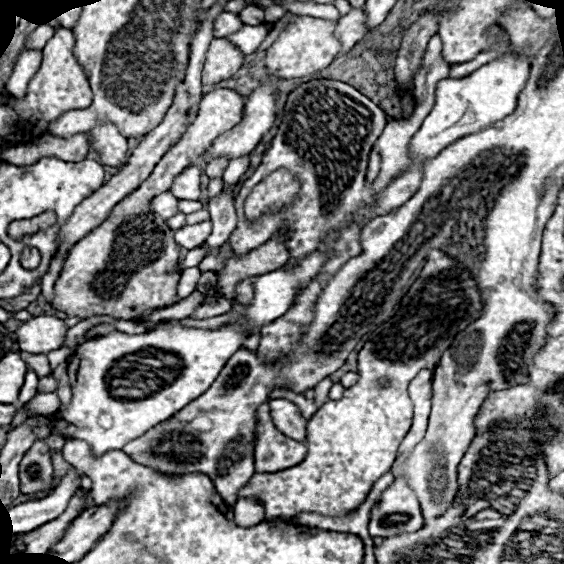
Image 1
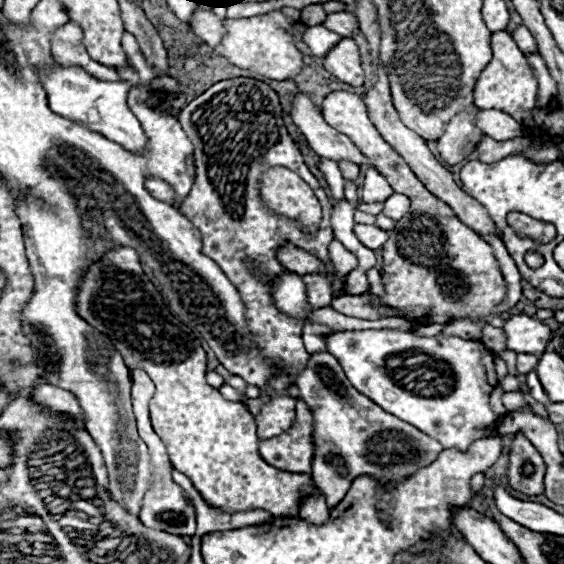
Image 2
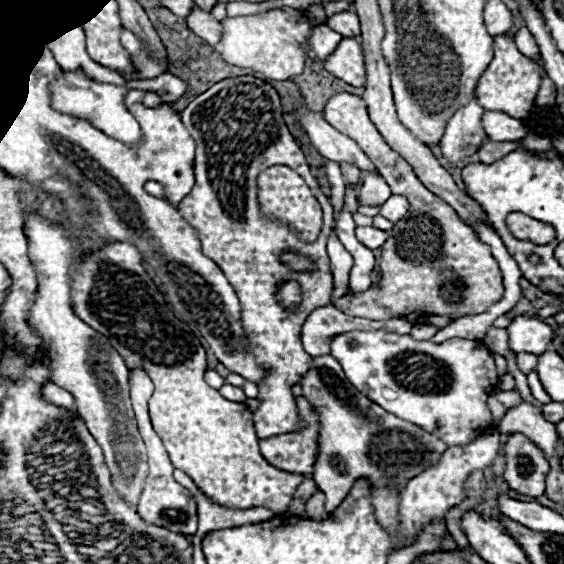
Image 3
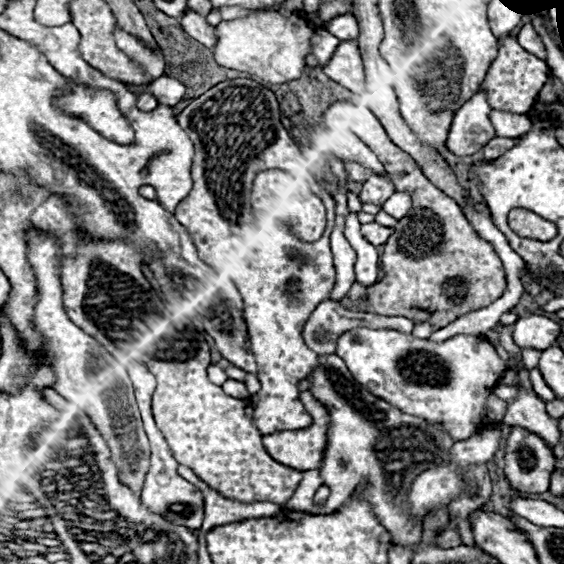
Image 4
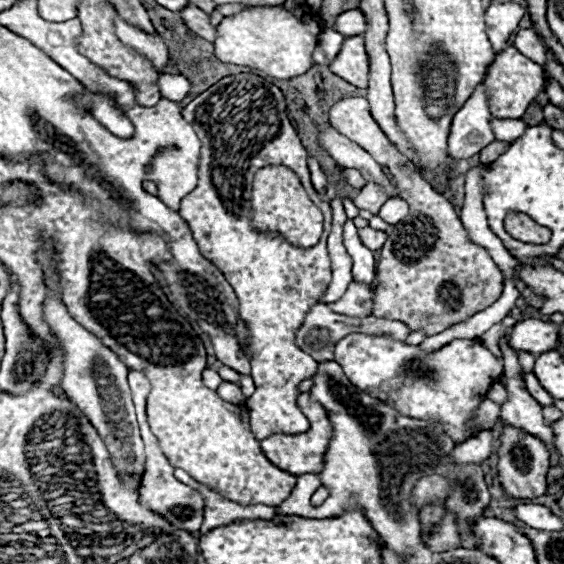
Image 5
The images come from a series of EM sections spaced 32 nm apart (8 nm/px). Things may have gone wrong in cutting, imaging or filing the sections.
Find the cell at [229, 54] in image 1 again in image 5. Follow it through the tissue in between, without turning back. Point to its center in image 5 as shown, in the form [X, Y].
[352, 62]

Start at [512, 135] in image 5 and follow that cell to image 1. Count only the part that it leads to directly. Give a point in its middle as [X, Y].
[132, 36]

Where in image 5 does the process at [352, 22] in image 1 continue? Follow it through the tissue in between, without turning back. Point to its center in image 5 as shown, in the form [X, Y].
[199, 22]

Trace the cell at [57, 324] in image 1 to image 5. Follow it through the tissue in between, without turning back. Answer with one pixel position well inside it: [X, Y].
[534, 336]

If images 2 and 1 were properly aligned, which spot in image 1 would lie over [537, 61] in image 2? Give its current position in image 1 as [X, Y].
[26, 61]

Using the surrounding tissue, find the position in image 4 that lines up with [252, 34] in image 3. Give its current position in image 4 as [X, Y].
[248, 38]

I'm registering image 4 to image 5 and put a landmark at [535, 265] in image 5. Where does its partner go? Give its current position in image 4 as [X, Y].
[539, 261]

